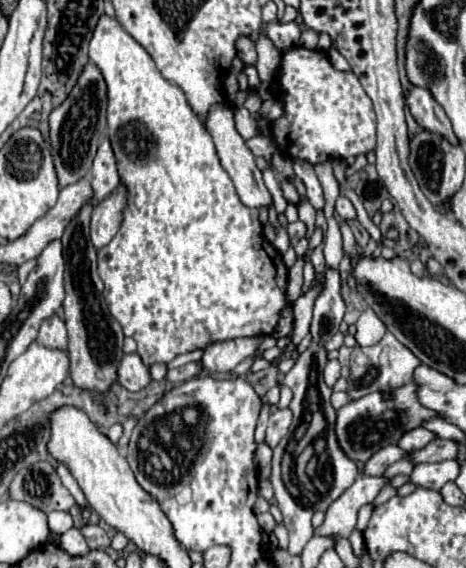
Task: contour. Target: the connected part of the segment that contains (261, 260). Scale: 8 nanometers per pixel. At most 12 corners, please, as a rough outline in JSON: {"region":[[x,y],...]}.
{"region":[[102,16],[128,200],[98,250],[146,366],[272,334],[288,268],[184,92]]}

